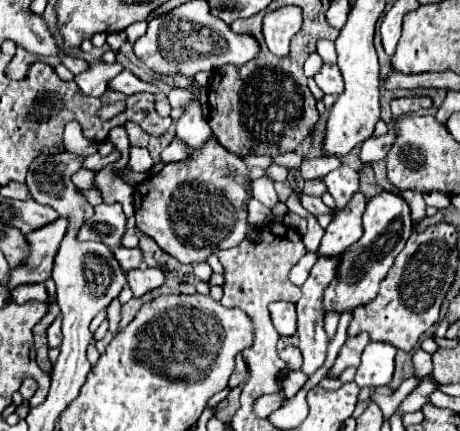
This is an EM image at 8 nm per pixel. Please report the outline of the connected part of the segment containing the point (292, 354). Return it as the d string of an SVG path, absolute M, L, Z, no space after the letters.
M287 346L283 352L279 352L279 356L287 364L287 368L291 368L291 370L301 368L301 352L297 350L297 346Z

